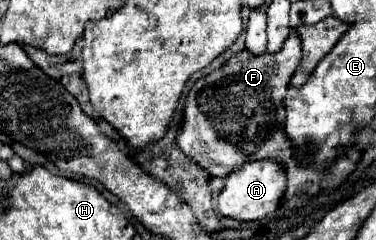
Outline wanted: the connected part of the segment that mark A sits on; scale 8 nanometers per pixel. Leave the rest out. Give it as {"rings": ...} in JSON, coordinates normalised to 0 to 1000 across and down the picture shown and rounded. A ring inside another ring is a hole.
{"rings":[[[737,675],[641,683],[598,742],[598,775],[582,808],[582,883],[598,908],[620,908],[636,925],[699,917],[710,892],[742,867],[753,783],[758,783],[758,742],[747,742],[747,692],[737,692]]]}

